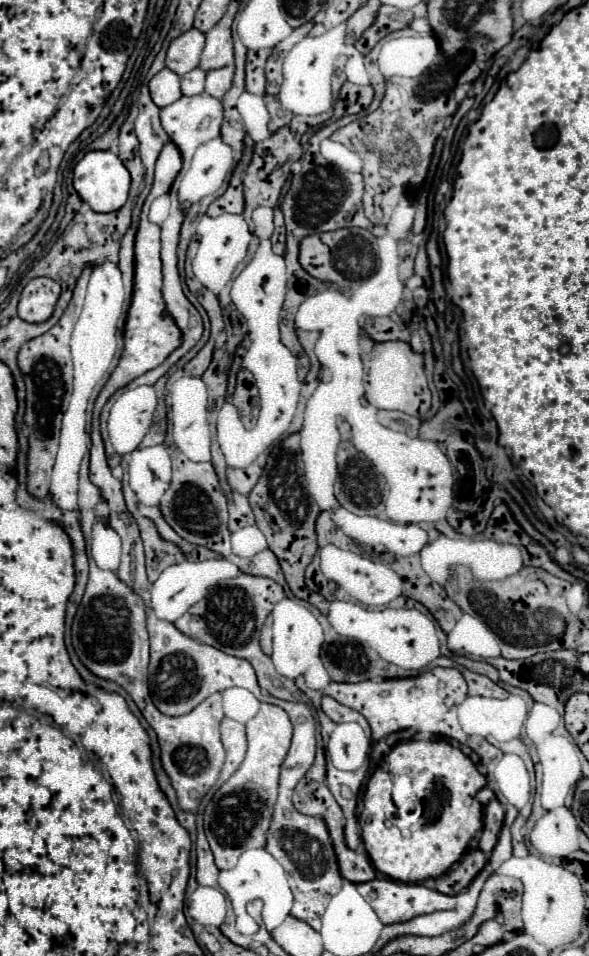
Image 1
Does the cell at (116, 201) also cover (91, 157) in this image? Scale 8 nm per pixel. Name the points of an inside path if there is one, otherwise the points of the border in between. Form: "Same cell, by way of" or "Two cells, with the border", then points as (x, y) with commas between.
Same cell, by way of (115, 198)

